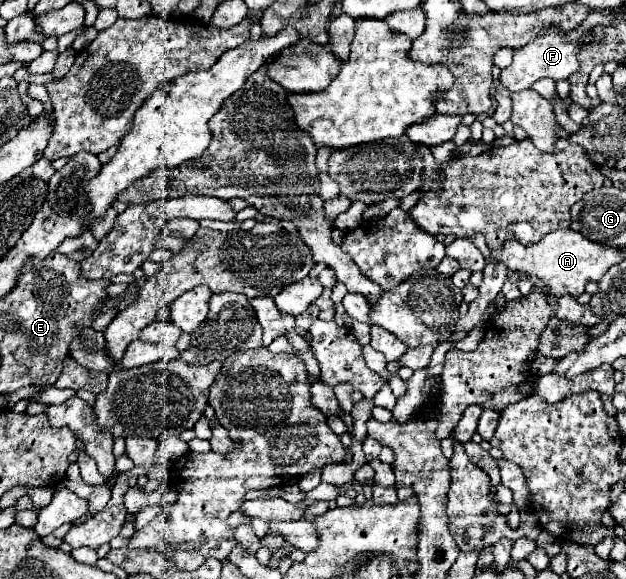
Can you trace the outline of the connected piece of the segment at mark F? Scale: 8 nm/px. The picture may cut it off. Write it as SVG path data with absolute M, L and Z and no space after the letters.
M549 27L537 39L533 39L529 45L514 51L511 65L501 71L501 83L509 91L523 91L523 89L529 89L529 85L541 77L551 77L555 81L567 79L571 73L575 73L579 69L579 59L577 59L579 47L589 45L593 41L593 37L595 37L593 31L585 31L579 39L569 39L567 33L559 31L557 27Z

